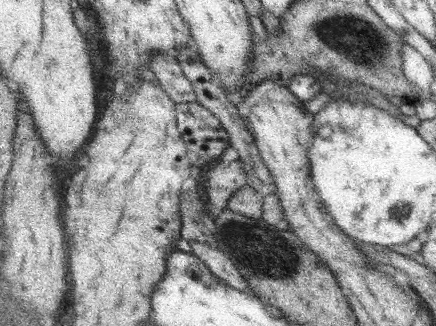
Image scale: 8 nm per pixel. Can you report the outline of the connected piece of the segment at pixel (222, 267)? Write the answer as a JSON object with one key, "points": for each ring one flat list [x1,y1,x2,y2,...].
{"points":[[194,240,188,241,191,249,193,249,193,253,195,253,195,257,201,260,205,266,207,266,207,269,211,270,213,275,223,280,225,284,232,288,247,294,257,295,257,293,253,293,253,289,249,287,245,278,242,278,239,269,235,267,235,264,232,264,231,258,229,258,225,252,211,248,211,246,207,246,207,244,201,244,201,242]]}

